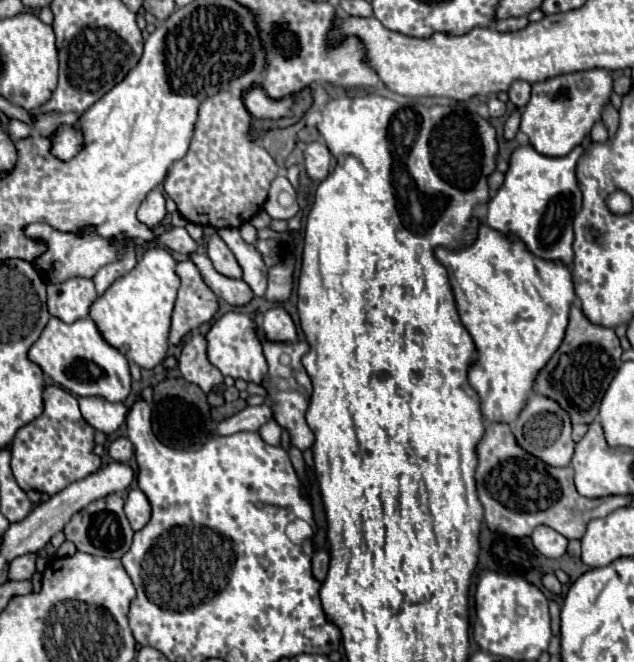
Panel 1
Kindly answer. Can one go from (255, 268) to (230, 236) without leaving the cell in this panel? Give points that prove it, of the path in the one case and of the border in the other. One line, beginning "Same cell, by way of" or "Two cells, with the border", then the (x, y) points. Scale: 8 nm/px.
Same cell, by way of (237, 248)

